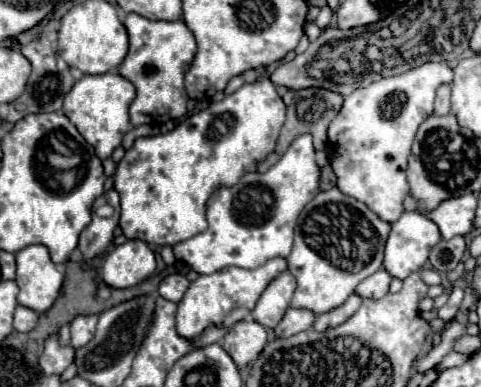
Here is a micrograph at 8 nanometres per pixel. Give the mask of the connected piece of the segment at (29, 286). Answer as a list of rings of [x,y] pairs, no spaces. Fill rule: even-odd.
[[[29,245],[17,253],[17,303],[37,313],[47,311],[63,285],[63,273],[49,257],[45,245]]]

